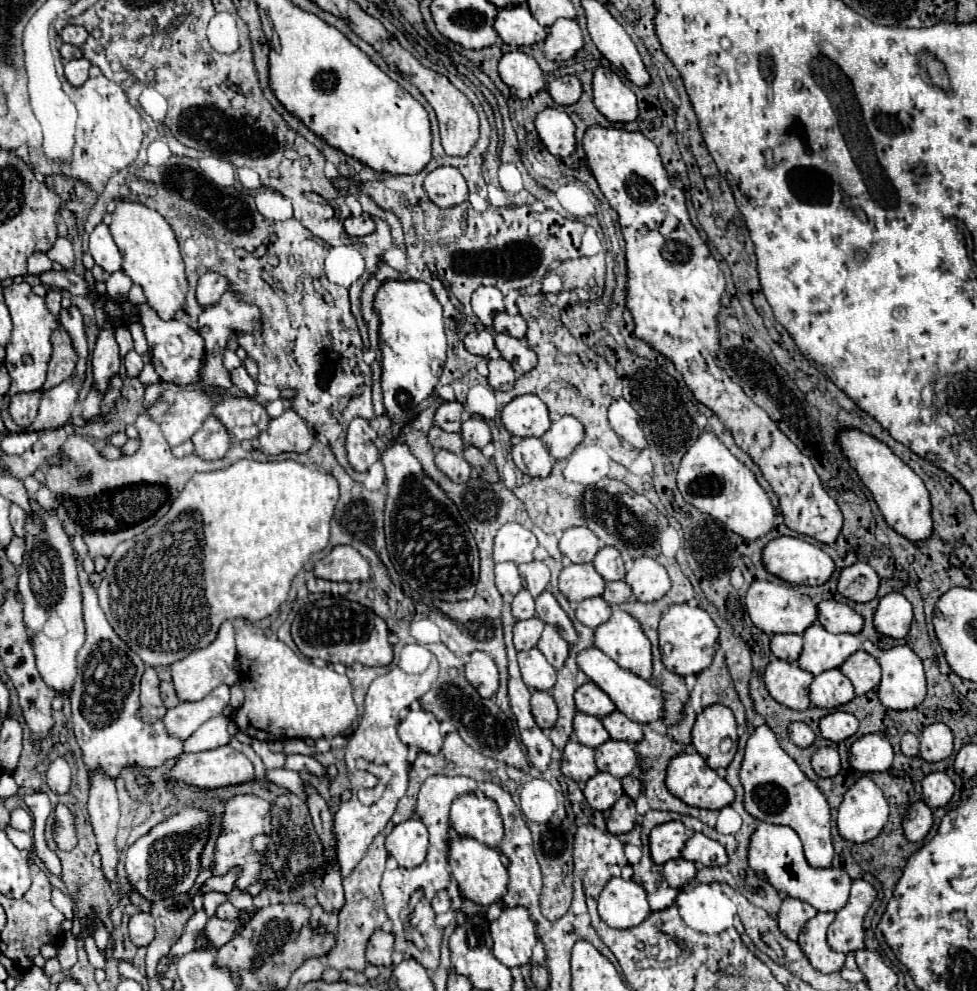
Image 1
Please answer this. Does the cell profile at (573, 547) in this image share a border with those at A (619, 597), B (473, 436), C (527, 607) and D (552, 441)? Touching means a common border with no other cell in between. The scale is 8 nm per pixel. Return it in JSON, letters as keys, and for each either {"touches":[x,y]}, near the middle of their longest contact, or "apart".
{"A":"apart","B":"apart","C":"apart","D":"apart"}

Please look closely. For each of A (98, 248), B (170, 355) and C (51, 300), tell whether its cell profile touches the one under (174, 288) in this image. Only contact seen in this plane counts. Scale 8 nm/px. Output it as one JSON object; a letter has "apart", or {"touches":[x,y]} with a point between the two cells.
{"A":{"touches":[116,247]},"B":{"touches":[156,313]},"C":"apart"}

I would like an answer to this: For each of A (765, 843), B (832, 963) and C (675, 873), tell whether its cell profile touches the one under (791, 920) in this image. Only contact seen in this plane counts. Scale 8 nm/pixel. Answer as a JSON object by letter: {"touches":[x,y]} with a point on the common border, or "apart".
{"A":{"touches":[802,901]},"B":{"touches":[804,925]},"C":"apart"}

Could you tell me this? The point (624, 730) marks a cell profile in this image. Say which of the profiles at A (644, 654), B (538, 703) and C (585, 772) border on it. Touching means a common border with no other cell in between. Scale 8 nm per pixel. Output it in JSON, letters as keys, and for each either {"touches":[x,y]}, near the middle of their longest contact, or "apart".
{"A":"apart","B":"apart","C":"apart"}

